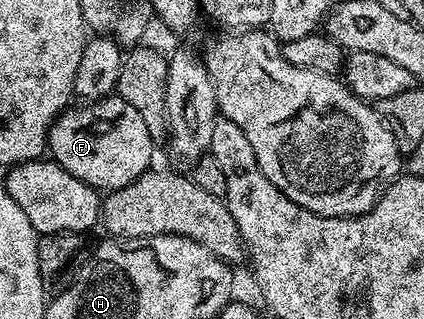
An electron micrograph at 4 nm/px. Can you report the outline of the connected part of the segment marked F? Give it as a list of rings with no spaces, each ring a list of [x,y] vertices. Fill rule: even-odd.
[[[110,95],[102,101],[75,105],[62,111],[49,129],[47,153],[63,171],[106,195],[127,187],[151,169],[155,142],[143,115],[131,103]]]

